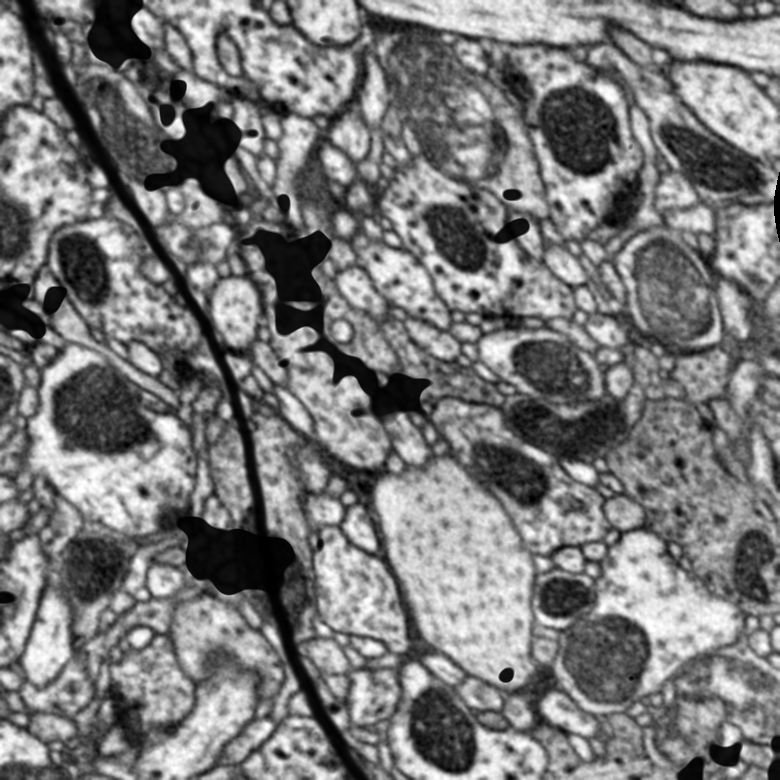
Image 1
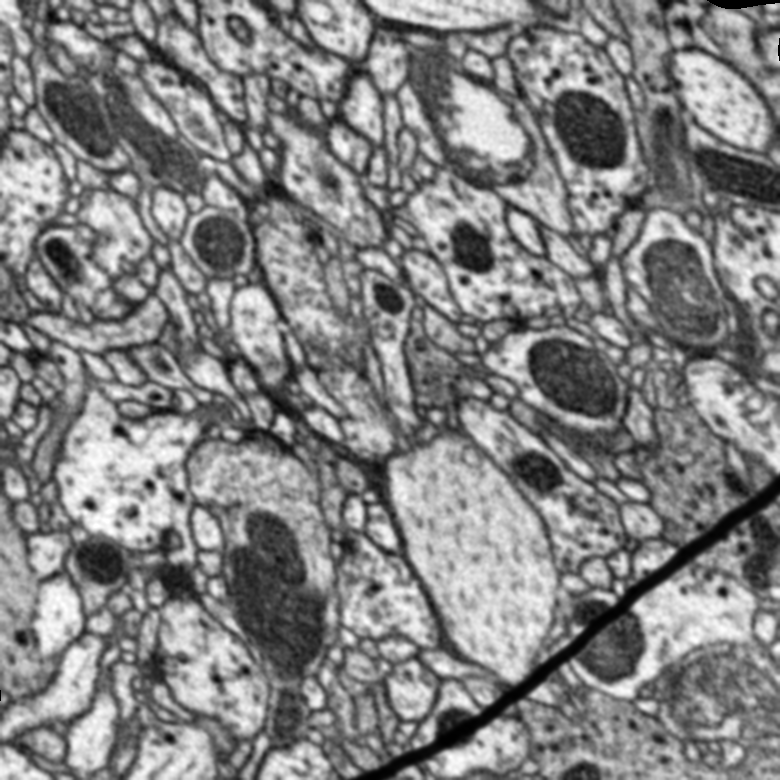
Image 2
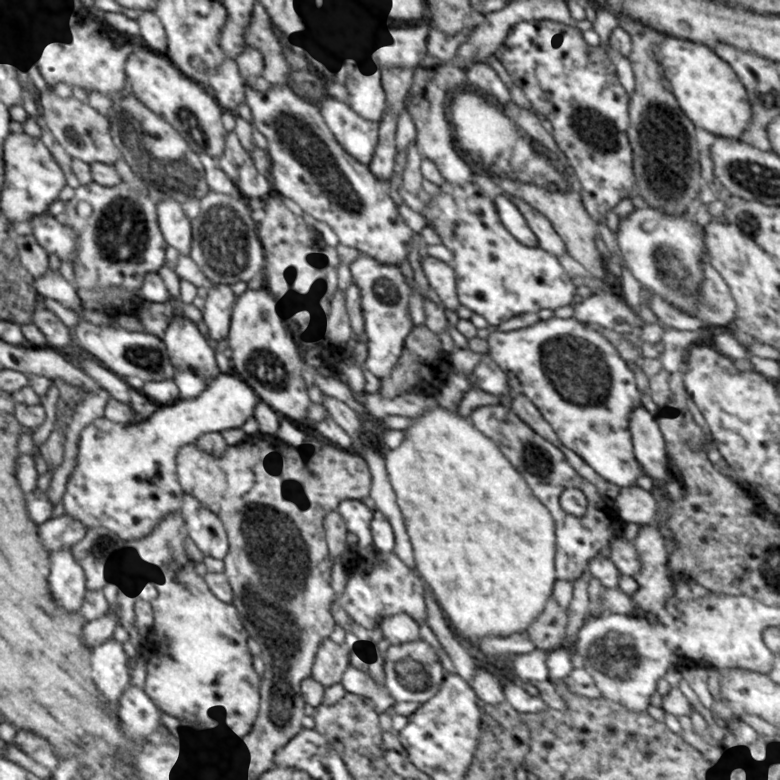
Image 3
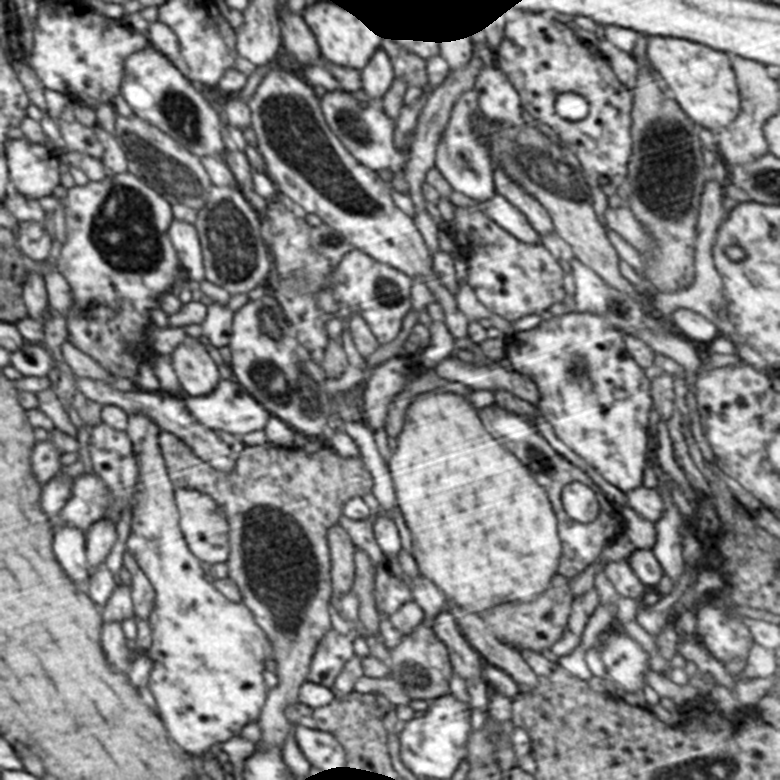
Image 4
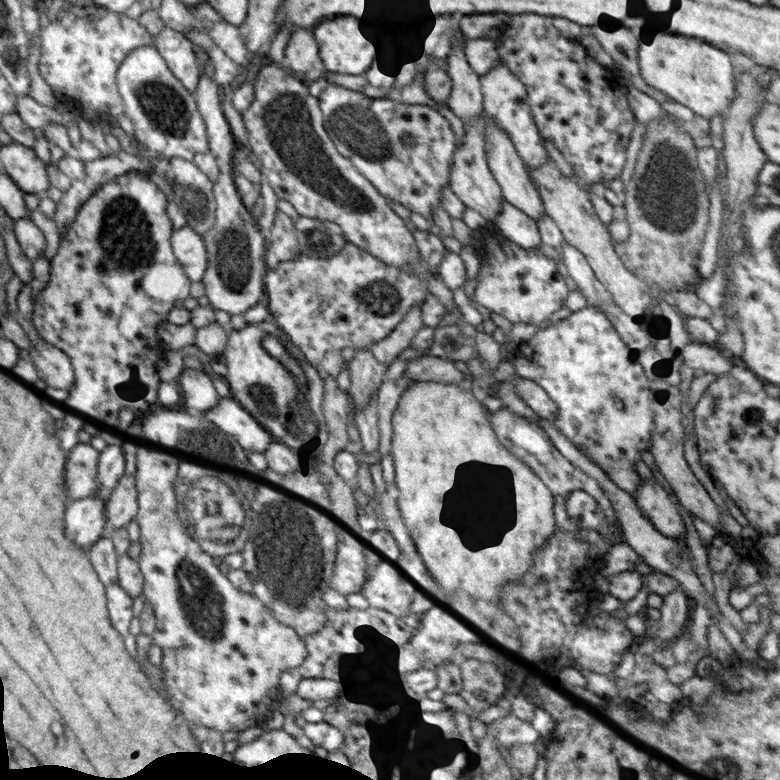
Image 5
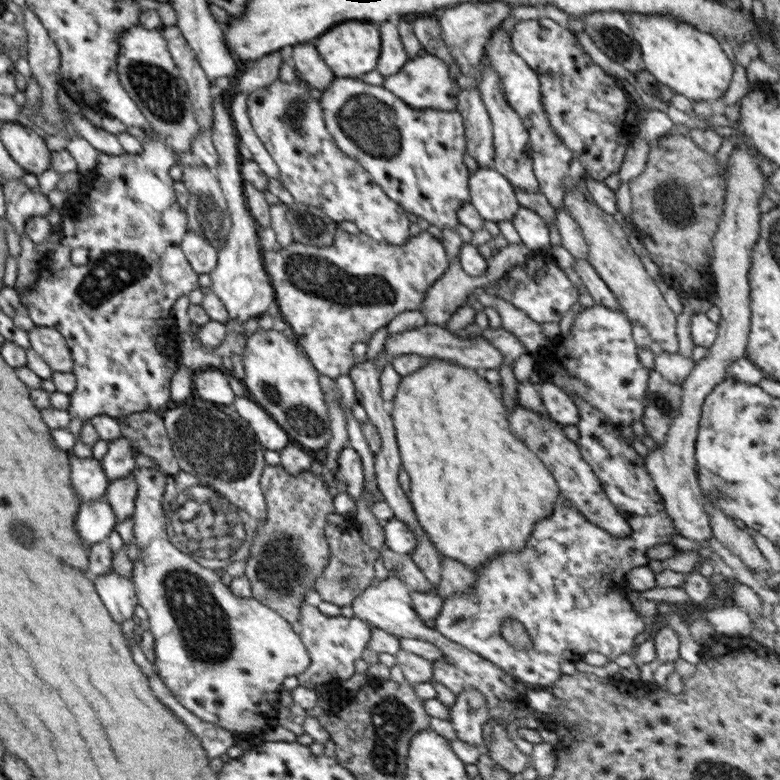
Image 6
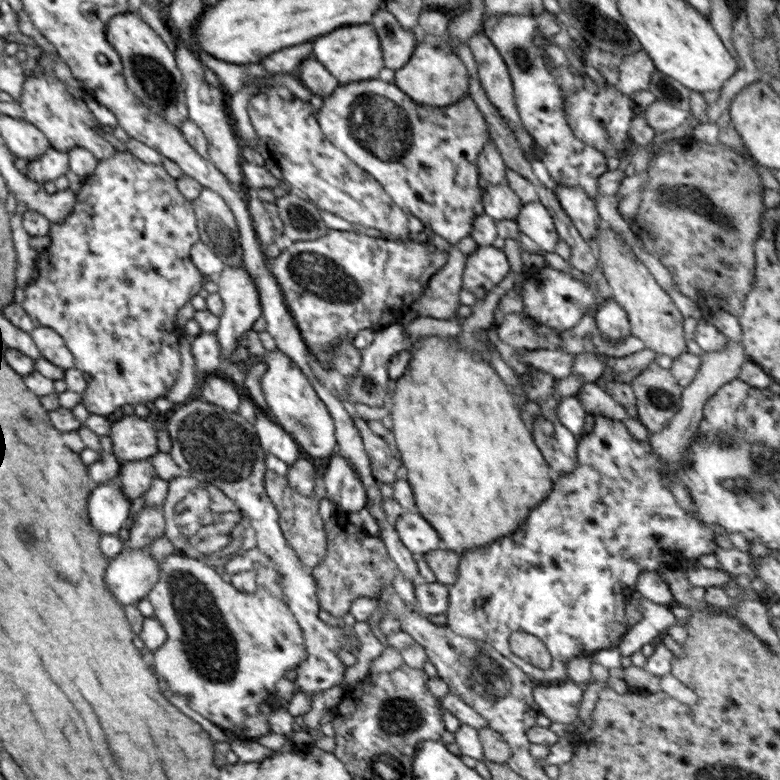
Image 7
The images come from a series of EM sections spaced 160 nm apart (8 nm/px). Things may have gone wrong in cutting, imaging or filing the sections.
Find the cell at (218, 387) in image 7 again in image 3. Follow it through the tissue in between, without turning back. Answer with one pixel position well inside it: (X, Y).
(194, 362)

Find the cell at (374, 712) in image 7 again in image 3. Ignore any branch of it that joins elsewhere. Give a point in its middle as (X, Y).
(352, 727)

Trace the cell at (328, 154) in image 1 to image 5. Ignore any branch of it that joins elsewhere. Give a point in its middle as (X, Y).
(370, 132)

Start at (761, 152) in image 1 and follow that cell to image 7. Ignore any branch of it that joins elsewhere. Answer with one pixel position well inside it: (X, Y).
(679, 42)

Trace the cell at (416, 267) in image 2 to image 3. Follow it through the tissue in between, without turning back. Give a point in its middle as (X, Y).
(442, 277)

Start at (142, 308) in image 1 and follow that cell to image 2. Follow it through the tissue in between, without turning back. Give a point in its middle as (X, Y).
(65, 251)

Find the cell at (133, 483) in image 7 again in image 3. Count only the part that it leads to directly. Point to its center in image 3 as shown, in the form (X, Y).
(100, 554)

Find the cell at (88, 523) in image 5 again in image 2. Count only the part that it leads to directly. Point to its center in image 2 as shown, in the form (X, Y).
(60, 620)

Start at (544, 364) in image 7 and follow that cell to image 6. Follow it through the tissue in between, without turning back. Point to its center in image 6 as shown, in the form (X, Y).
(431, 341)

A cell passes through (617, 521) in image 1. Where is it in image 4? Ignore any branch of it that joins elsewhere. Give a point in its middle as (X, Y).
(648, 502)

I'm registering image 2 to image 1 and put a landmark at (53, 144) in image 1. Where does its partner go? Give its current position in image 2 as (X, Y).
(35, 153)

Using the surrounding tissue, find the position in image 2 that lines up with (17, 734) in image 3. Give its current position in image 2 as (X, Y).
(21, 740)

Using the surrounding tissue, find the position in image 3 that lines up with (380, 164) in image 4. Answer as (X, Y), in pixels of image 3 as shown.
(380, 164)

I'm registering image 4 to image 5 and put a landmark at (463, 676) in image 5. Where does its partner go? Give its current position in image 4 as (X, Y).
(456, 689)

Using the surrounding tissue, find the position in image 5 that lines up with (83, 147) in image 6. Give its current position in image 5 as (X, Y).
(79, 154)

